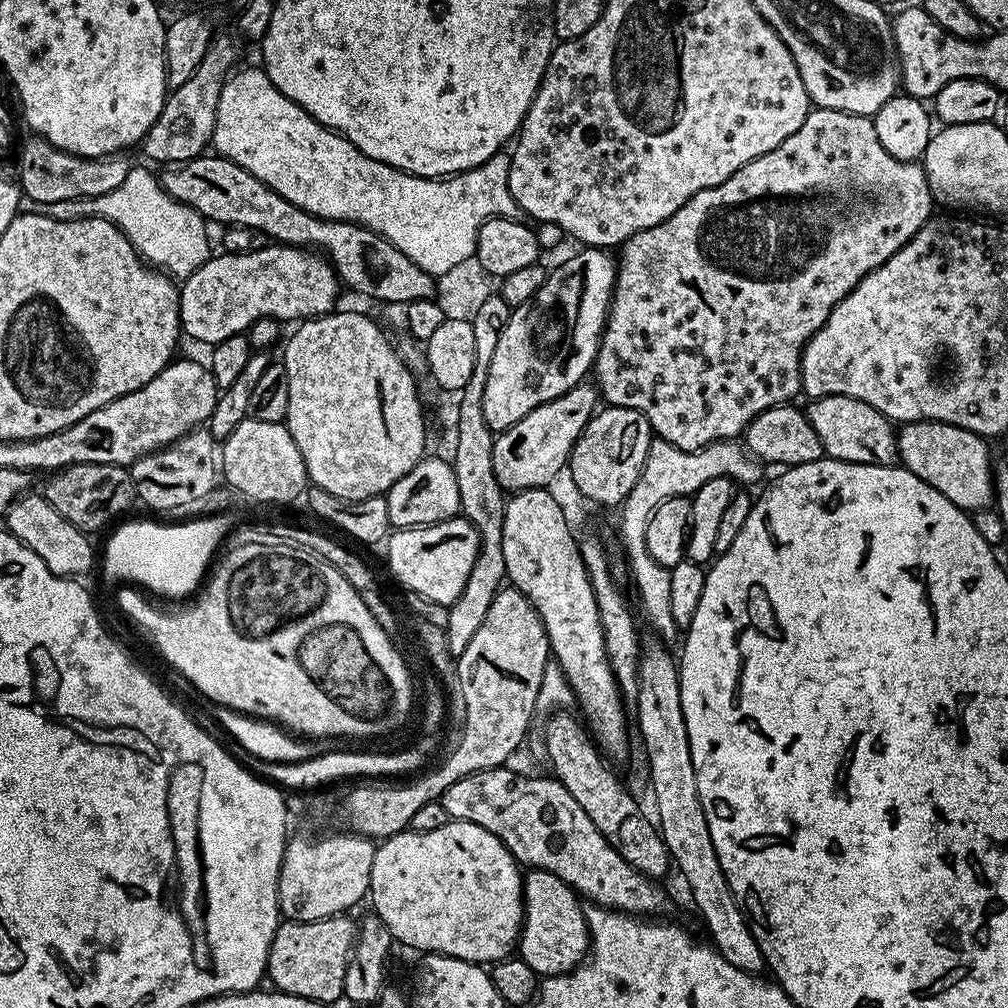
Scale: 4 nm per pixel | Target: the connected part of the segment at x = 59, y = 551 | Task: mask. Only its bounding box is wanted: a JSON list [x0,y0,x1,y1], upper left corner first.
[6,494,92,578]

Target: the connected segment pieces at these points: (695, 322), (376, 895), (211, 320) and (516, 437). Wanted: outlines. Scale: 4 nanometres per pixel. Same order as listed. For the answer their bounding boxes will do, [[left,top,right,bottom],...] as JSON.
[[594,107,934,452],[370,820,524,966],[180,242,342,346],[494,382,598,494]]

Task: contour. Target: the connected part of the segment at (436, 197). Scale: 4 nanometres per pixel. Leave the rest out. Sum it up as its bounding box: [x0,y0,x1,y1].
[211,67,521,278]

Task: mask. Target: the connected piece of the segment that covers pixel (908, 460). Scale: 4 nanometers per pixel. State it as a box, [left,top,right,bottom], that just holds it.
[896,420,994,510]

